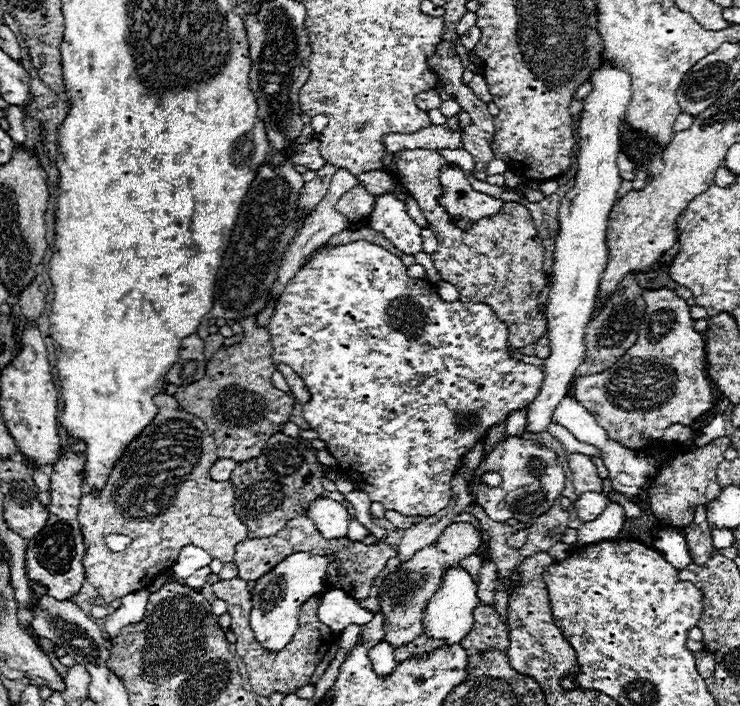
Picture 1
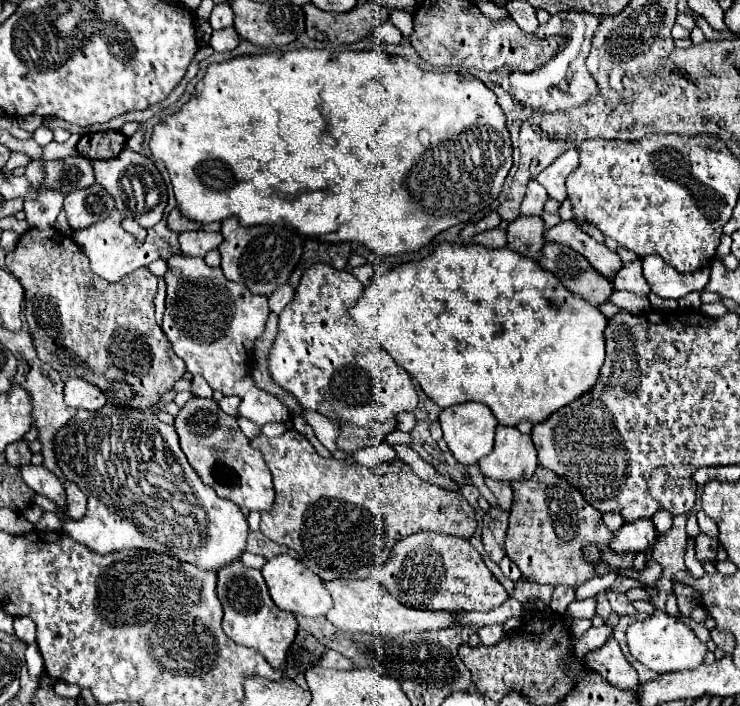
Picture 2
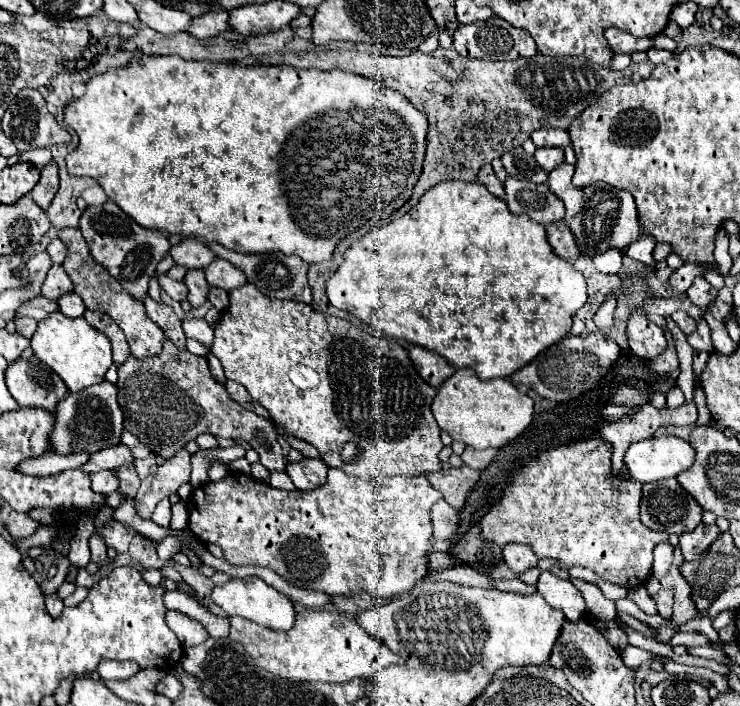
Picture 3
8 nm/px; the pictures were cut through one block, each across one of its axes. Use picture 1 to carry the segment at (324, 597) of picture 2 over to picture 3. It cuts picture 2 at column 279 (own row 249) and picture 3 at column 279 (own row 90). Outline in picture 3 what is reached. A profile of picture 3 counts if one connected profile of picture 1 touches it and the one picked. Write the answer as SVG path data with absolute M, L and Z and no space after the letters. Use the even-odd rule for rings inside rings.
M248 576L248 578L232 578L228 580L224 586L216 586L214 592L212 592L212 600L222 608L226 610L228 616L240 616L240 618L248 618L264 628L270 628L270 630L288 630L292 628L294 624L294 602L274 590L272 586L268 586L262 578L258 576Z

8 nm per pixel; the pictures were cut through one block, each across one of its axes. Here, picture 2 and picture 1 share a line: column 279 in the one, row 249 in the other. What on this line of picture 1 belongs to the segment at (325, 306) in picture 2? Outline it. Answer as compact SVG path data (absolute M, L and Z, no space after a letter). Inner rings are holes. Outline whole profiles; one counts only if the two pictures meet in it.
M366 240L316 252L314 258L300 268L300 272L280 294L268 330L272 336L272 358L276 364L288 364L304 380L304 386L310 392L310 400L302 404L302 418L308 422L310 430L314 430L318 438L326 442L326 450L338 460L338 468L356 484L358 490L366 492L372 502L384 504L386 510L396 510L404 516L432 516L446 508L452 496L450 480L460 464L460 458L478 442L478 438L488 432L490 426L504 422L512 410L528 406L536 398L544 380L544 372L540 368L516 362L508 356L508 326L494 316L492 308L480 302L444 302L434 284L410 278L398 256Z

